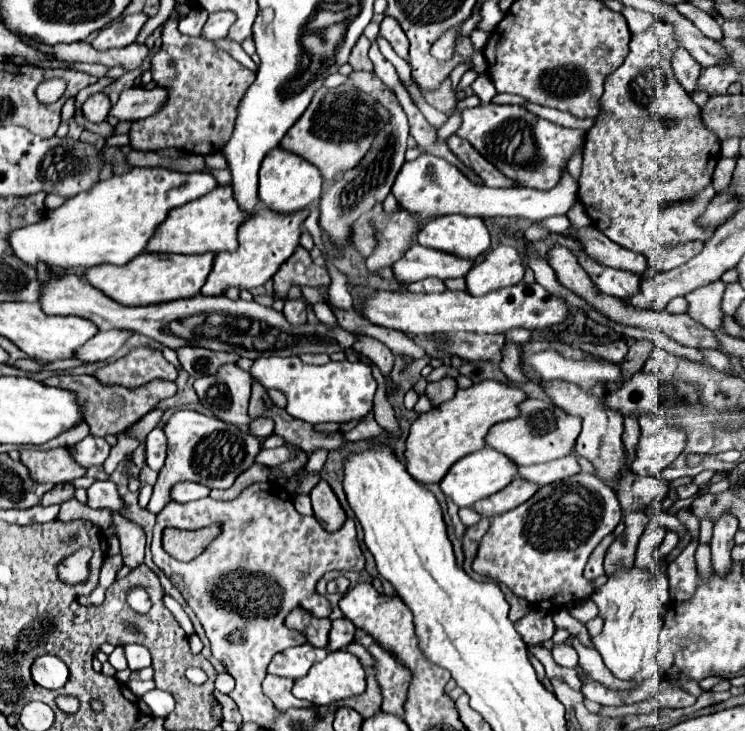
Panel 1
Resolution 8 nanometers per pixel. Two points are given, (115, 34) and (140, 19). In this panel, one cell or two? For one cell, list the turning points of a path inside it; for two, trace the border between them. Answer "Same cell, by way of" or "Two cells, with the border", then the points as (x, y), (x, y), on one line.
Same cell, by way of (127, 23)

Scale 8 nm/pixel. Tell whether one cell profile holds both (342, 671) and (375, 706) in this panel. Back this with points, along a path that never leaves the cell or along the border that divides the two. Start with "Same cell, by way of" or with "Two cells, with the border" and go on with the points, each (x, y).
Two cells, with the border (317, 707), (327, 706), (335, 701), (345, 700), (347, 698), (351, 698), (353, 696), (358, 696), (359, 694), (362, 694), (366, 690), (367, 672)

